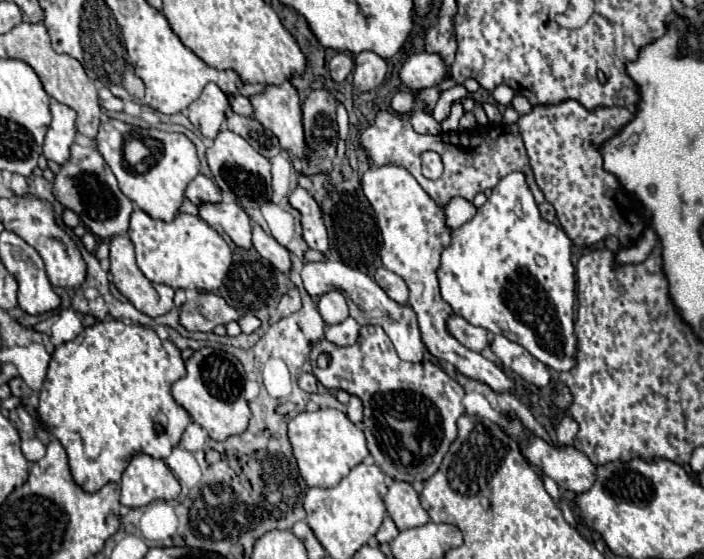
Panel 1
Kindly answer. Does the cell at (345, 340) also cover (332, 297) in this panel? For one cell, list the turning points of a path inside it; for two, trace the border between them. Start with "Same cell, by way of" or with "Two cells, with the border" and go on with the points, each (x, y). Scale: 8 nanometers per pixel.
Two cells, with the border (327, 326), (339, 324), (339, 322), (343, 322), (343, 320), (346, 320), (350, 315)

